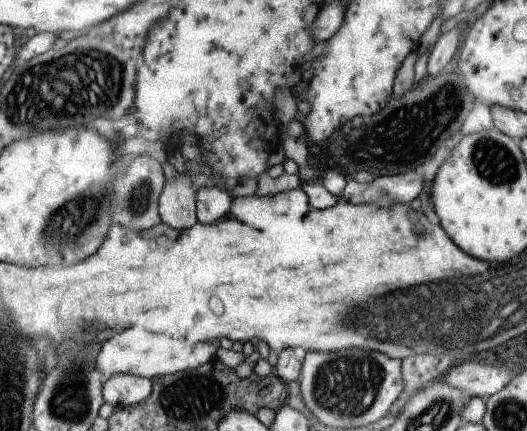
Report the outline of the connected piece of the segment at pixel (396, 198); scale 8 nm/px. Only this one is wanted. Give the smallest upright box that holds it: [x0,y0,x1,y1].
[343,172,423,207]

